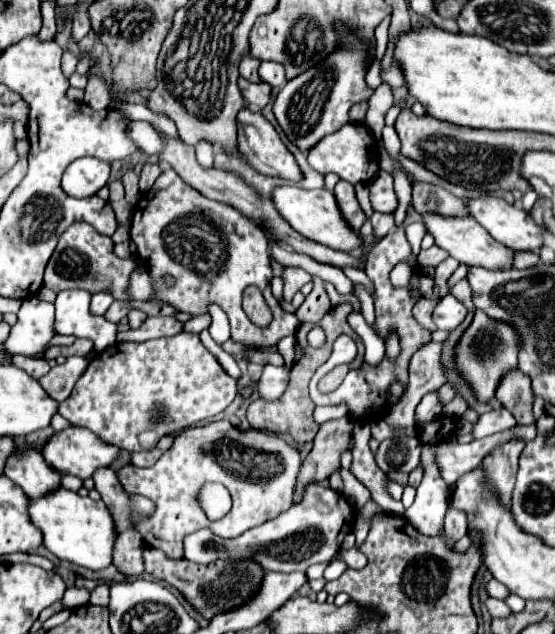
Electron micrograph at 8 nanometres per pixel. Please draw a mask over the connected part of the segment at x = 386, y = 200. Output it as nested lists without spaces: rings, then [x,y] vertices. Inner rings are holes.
[[[380,170],[370,184],[370,202],[378,212],[396,212],[398,196],[394,192],[394,180],[388,172]]]

